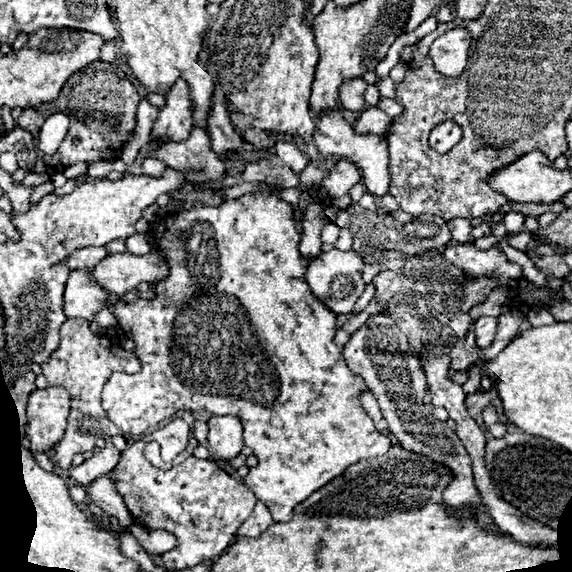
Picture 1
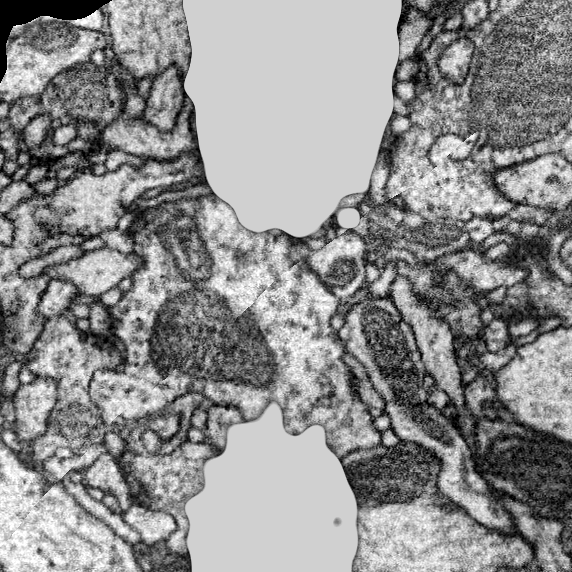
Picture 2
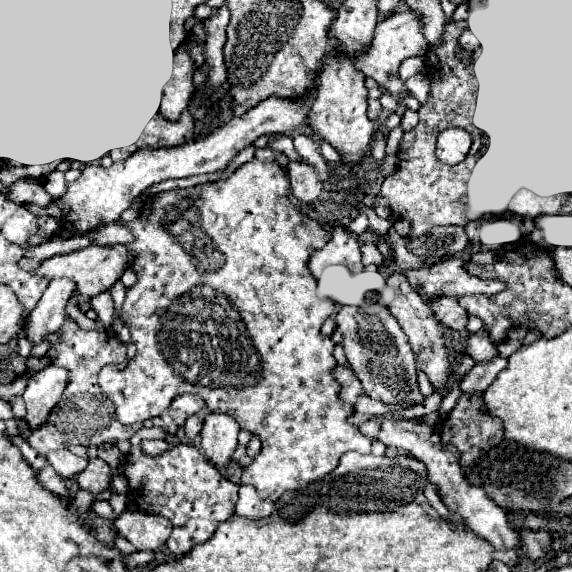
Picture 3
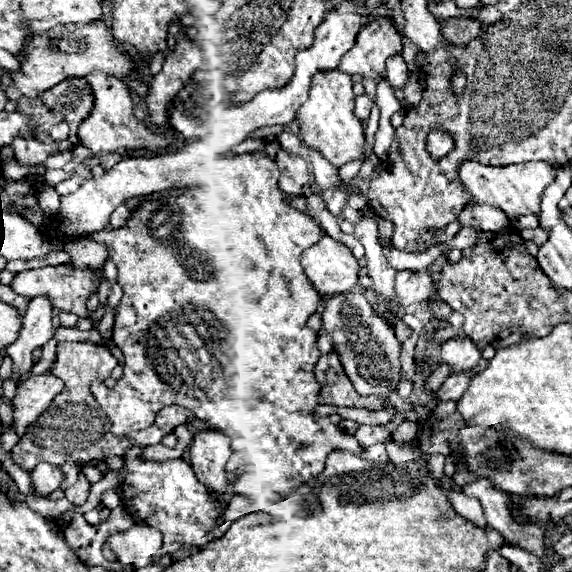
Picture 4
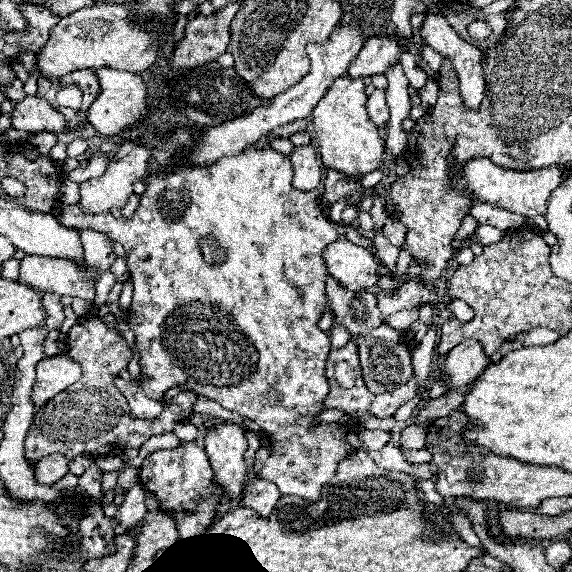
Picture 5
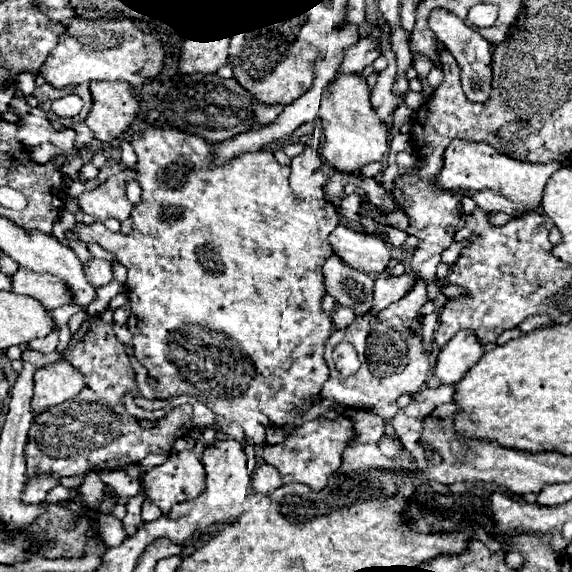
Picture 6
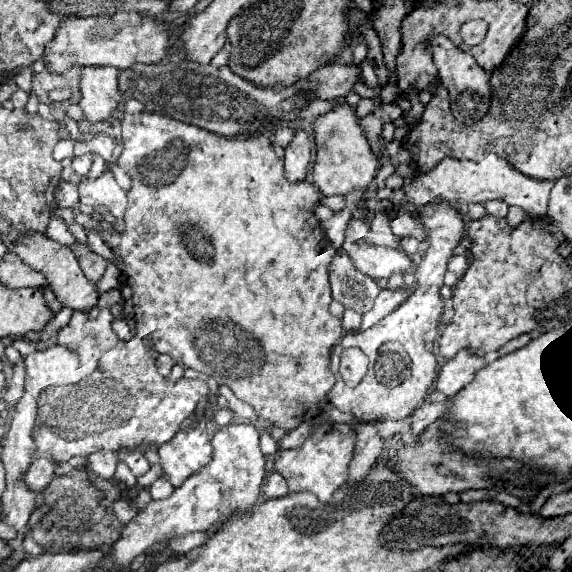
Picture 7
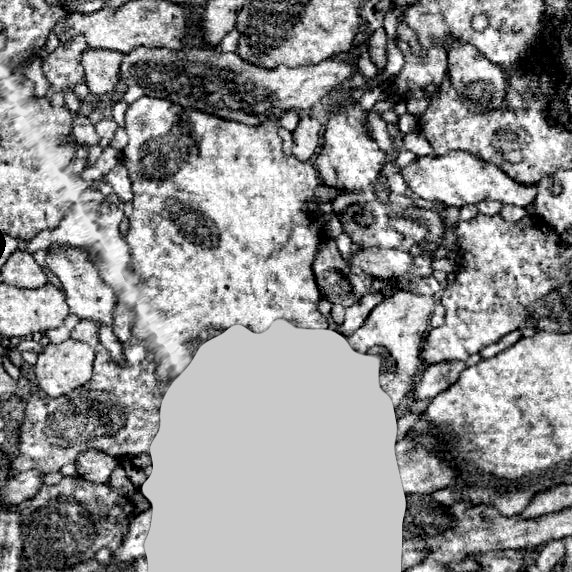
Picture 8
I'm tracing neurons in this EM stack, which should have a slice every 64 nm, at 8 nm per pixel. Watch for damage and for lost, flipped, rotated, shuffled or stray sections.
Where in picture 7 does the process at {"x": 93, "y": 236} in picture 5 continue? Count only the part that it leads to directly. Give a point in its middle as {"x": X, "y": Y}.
{"x": 94, "y": 267}

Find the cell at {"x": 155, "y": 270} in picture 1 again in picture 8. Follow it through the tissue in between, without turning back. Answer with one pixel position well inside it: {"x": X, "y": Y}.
{"x": 21, "y": 271}

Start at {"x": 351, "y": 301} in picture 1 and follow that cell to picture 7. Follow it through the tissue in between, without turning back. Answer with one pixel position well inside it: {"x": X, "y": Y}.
{"x": 381, "y": 263}

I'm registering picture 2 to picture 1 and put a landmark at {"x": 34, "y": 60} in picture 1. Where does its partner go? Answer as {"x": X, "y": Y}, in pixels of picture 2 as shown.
{"x": 18, "y": 57}

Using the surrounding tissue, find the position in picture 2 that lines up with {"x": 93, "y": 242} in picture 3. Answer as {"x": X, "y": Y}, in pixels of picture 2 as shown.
{"x": 86, "y": 248}

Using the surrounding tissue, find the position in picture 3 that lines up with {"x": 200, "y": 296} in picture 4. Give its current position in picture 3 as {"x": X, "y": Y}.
{"x": 213, "y": 284}

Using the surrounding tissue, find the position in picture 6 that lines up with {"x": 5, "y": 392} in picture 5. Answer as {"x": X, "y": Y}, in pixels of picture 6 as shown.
{"x": 3, "y": 406}

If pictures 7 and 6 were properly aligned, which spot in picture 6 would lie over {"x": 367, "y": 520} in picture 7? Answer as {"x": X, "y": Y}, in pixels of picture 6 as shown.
{"x": 360, "y": 511}

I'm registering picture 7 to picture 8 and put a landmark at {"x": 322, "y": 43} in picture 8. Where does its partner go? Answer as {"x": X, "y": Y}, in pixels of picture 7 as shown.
{"x": 316, "y": 54}

